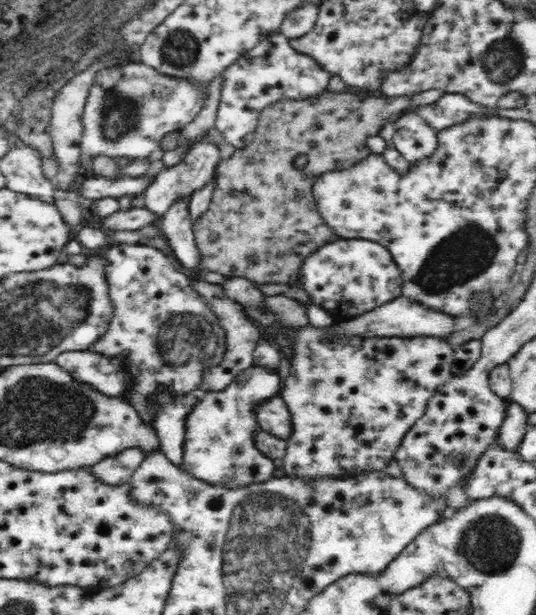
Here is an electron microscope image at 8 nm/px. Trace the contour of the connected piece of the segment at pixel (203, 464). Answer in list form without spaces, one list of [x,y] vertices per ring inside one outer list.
[[[253,366],[242,370],[226,389],[201,393],[199,403],[186,415],[182,468],[196,479],[228,490],[272,479],[274,463],[256,446],[257,407],[281,392],[281,381],[278,371]]]

